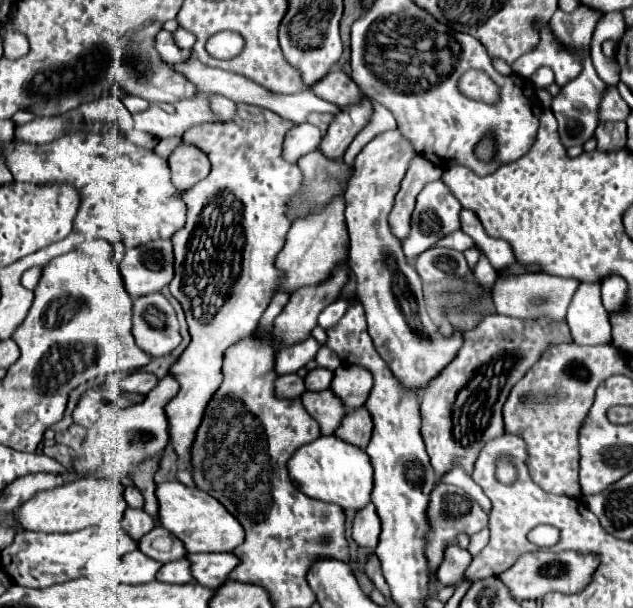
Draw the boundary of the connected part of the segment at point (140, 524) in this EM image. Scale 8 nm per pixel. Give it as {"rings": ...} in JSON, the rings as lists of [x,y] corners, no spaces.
{"rings":[[[127,508],[125,510],[125,516],[121,520],[121,526],[123,530],[133,538],[133,540],[139,540],[141,536],[145,536],[149,530],[153,530],[153,520],[151,516],[147,516],[143,510],[133,510],[133,508]]]}

